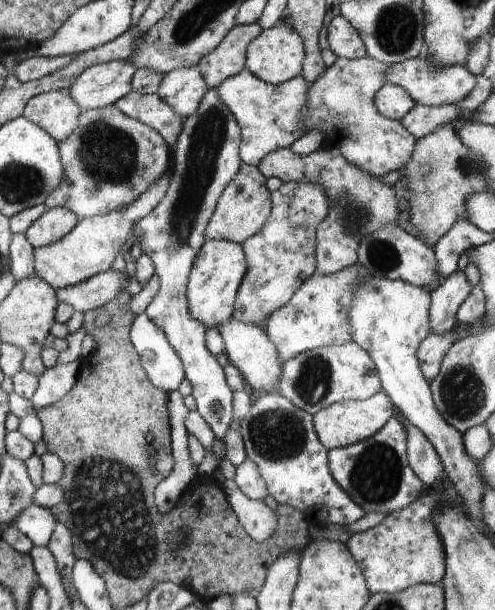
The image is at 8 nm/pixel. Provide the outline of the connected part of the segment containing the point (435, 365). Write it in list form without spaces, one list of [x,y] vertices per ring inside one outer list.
[[[459,326],[456,331],[451,331],[444,335],[432,332],[422,342],[418,350],[418,357],[422,371],[430,381],[439,376],[445,355],[463,335],[462,328]]]

